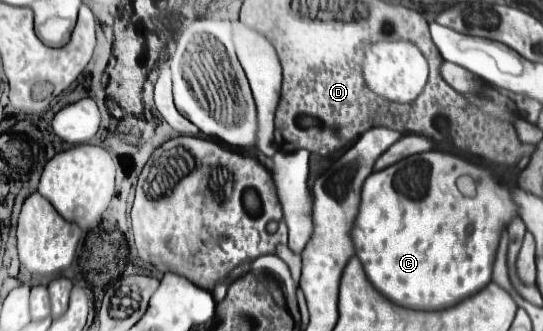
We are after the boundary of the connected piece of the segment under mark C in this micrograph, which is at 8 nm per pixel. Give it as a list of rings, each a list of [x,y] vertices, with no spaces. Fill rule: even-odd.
[[[429,150],[429,152],[419,154],[419,162],[423,162],[423,166],[427,166],[427,194],[423,194],[423,198],[419,198],[419,202],[411,202],[411,198],[403,198],[403,194],[395,194],[395,186],[391,186],[391,178],[395,178],[395,170],[399,170],[399,162],[393,164],[393,166],[389,166],[389,168],[385,168],[385,170],[381,170],[381,172],[373,172],[373,174],[365,180],[365,184],[363,184],[363,188],[361,188],[359,214],[357,214],[357,218],[355,218],[355,226],[351,228],[351,240],[353,240],[353,246],[355,246],[355,256],[361,260],[363,270],[365,270],[365,274],[369,276],[369,282],[371,282],[373,288],[375,288],[377,292],[381,292],[387,300],[391,300],[391,302],[397,304],[397,306],[411,308],[411,310],[445,310],[445,308],[455,306],[455,304],[461,302],[463,298],[473,296],[475,292],[483,290],[483,288],[487,286],[487,282],[491,282],[491,264],[489,264],[489,262],[495,260],[495,250],[497,250],[497,246],[499,246],[499,234],[501,234],[501,230],[503,230],[503,226],[505,226],[505,220],[509,222],[509,220],[515,216],[515,206],[511,206],[511,200],[507,198],[509,188],[507,188],[507,186],[501,186],[501,184],[491,176],[491,172],[487,172],[485,168],[479,168],[479,166],[475,166],[475,164],[471,164],[471,162],[467,162],[467,160],[459,158],[459,156],[455,156],[455,154]],[[463,174],[469,174],[469,176],[475,180],[475,184],[477,184],[477,194],[475,194],[475,198],[467,198],[467,196],[463,196],[463,194],[457,190],[455,182],[457,182],[457,178],[463,176]]]

